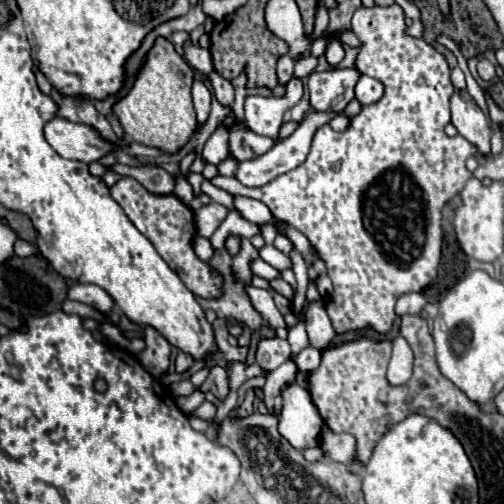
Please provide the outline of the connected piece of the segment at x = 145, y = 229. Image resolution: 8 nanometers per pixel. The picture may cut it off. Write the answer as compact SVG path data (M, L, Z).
M122 177L112 189L112 199L124 209L126 217L132 221L132 225L150 239L158 255L168 263L168 267L182 277L182 283L194 291L200 297L218 297L220 291L220 277L204 263L200 261L192 251L192 237L196 235L192 211L176 197L176 195L152 195L148 193L136 179Z

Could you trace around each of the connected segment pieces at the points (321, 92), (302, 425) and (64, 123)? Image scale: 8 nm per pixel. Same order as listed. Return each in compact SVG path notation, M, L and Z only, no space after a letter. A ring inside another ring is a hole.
M356 67L310 73L308 77L310 105L316 111L342 113L346 105L354 99L354 87L358 79L360 71Z
M292 383L284 395L284 405L278 415L278 433L298 451L320 445L320 431L324 421L312 403L308 391Z
M54 117L44 125L44 137L60 157L82 163L98 161L112 151L112 145L104 143L94 129L62 117Z

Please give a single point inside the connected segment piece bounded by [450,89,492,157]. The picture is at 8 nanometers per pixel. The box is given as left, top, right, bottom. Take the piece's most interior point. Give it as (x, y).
(472, 124)

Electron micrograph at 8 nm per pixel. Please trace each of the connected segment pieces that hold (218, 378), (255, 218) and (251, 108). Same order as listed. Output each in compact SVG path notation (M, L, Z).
M214 367L210 371L208 379L198 389L203 393L212 392L214 397L224 401L228 397L228 393L230 393L230 389L228 389L228 373L224 369L220 369L220 367Z
M236 197L234 199L234 209L246 219L246 221L252 221L252 223L270 223L274 221L270 209L260 203L260 201L254 201L254 199L244 199L244 197Z
M292 77L282 97L248 97L244 105L246 125L258 135L278 139L282 115L302 99L302 93L302 81L298 77Z

